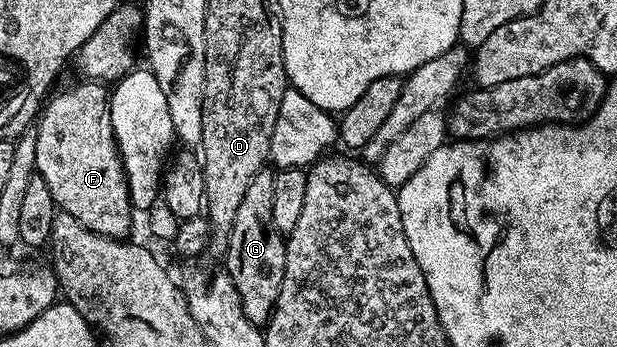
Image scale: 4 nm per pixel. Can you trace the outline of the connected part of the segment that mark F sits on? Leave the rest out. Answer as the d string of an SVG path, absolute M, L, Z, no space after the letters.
M78 79L75 85L60 90L53 97L54 94L43 104L36 121L34 167L37 176L48 183L48 191L52 191L52 199L61 212L72 215L72 219L88 227L88 231L115 239L125 238L130 229L132 206L122 161L114 161L114 156L118 154L118 144L114 138L107 86L100 81Z

